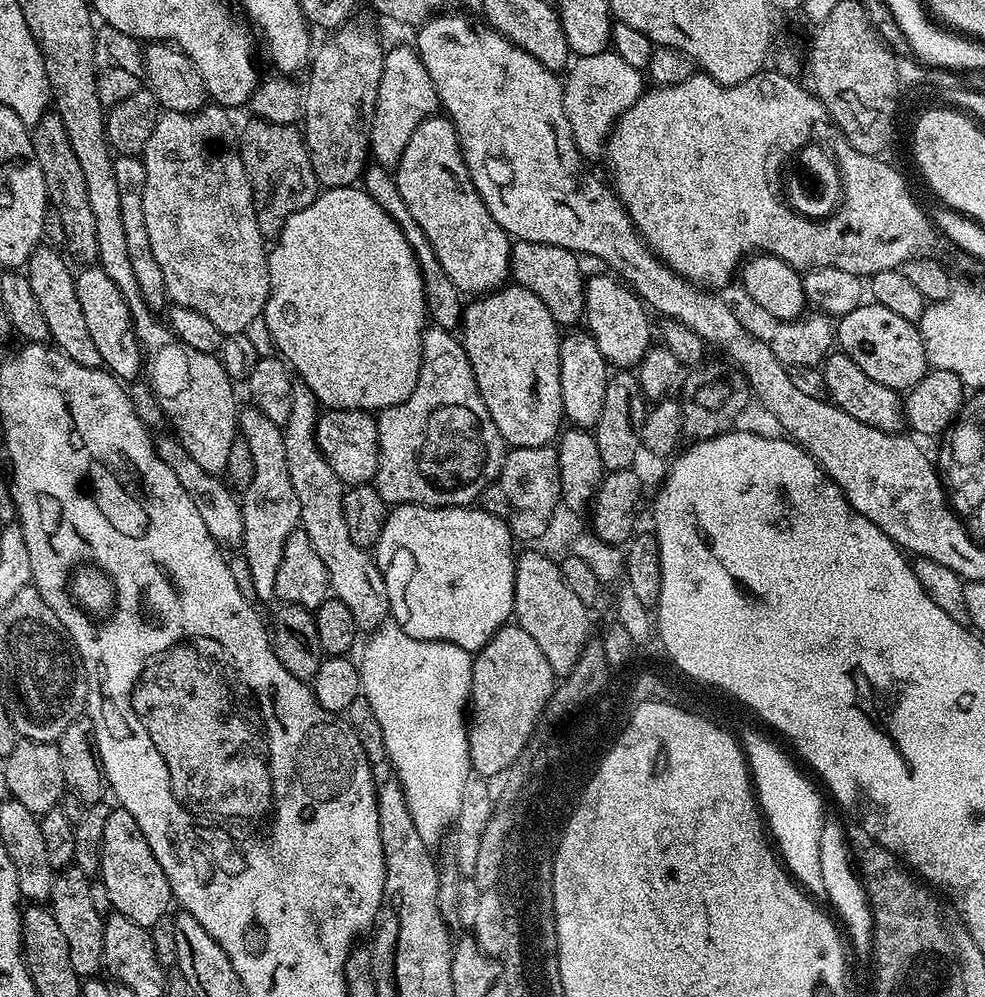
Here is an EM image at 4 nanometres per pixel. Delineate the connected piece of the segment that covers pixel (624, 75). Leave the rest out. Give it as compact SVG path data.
M615 50L576 56L567 72L568 77L565 75L562 80L566 118L570 118L570 130L574 134L578 150L585 160L595 162L599 156L601 159L605 155L608 138L620 115L630 110L646 91L646 76L643 71L630 66Z

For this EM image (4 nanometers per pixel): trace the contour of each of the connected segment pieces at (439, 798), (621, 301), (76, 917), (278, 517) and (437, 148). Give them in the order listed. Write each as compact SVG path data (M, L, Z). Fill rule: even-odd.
M394 622L381 624L369 636L372 637L358 659L360 691L370 702L370 710L374 710L378 726L382 726L384 751L396 767L394 776L400 781L406 806L414 818L414 826L418 826L418 835L422 837L422 842L436 846L444 836L444 827L455 821L462 806L462 794L473 775L466 713L472 695L474 656L462 650L462 646L454 646L450 642L410 638L410 634L403 632Z
M607 275L587 277L584 289L584 320L587 331L591 332L598 350L602 350L609 365L628 370L639 365L640 359L647 354L653 343L654 328L648 325L650 312L644 301L615 275Z
M77 866L61 868L56 872L54 882L50 886L47 903L52 909L58 927L66 937L66 946L70 946L70 966L82 978L92 978L101 971L102 938L104 937L105 917L96 909L96 900L92 897L92 888L84 877L84 872Z
M254 406L248 408L239 413L238 430L250 446L254 459L254 478L250 486L244 489L240 500L243 514L240 548L250 565L256 600L262 603L275 599L277 570L281 565L282 550L286 537L299 525L300 507L286 465L285 438L281 425L270 421L270 418Z
M447 115L427 116L416 127L414 134L410 134L406 142L406 150L396 164L394 175L398 190L410 214L414 214L414 222L418 222L422 230L426 230L426 238L430 238L430 246L434 246L434 254L438 254L438 262L442 262L442 270L450 274L450 282L454 282L454 286L458 286L462 294L495 292L509 279L508 255L512 253L510 237L498 222L494 222L490 210L486 210L470 178L468 168L464 165L464 153L460 151L459 135Z

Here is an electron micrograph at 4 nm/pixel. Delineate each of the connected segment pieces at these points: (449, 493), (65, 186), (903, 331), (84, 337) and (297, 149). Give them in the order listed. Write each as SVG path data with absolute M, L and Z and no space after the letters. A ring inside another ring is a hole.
M428 326L424 329L424 358L420 362L420 373L418 374L418 383L414 386L414 390L410 394L410 398L406 398L400 404L395 404L389 408L383 409L379 413L376 421L376 429L378 430L378 442L380 443L380 465L376 471L376 479L374 486L378 490L378 494L389 506L398 504L426 504L437 508L450 508L453 506L468 506L473 502L481 499L482 493L493 478L500 472L500 467L504 464L506 455L506 445L504 440L498 434L498 426L494 426L494 422L490 418L490 410L486 410L486 402L482 402L482 394L478 390L478 382L474 378L474 370L468 361L468 355L464 349L463 343L459 339L456 340L451 331L446 328L437 328Z
M55 110L45 112L37 124L31 125L30 131L38 166L42 166L49 205L64 227L64 244L69 252L67 255L84 260L80 262L95 261L98 254L98 229L94 227L94 213L90 210L90 197L86 195L86 174L82 174L82 165L74 155L74 146L70 146L70 134L66 134L66 126L62 126L62 118Z
M861 302L856 309L839 317L836 340L839 351L858 362L858 366L862 366L874 382L882 382L882 386L907 390L914 387L930 368L919 327L875 302Z
M47 246L35 248L26 265L26 275L29 278L30 287L34 290L35 297L38 298L43 317L46 318L51 343L63 356L70 357L74 362L87 368L99 368L101 367L100 355L98 349L94 347L90 330L86 326L82 305L78 303L73 269L68 269L67 262L69 263L69 261L63 255L61 256Z
M249 119L244 133L239 133L238 147L242 166L246 166L252 187L258 230L266 238L275 238L286 226L292 212L310 206L318 195L318 183L308 155L303 131L294 124L275 124Z

